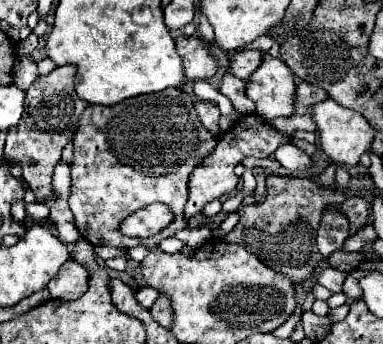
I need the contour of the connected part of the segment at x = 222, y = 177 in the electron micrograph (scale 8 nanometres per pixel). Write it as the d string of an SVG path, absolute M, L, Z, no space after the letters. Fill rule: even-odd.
M245 116L241 120L237 120L233 124L233 128L229 130L229 134L223 134L219 140L217 140L217 148L213 150L213 154L209 154L201 164L197 164L191 172L191 178L189 178L189 200L185 204L185 220L191 220L197 212L203 210L203 206L215 198L221 198L223 194L231 194L237 186L237 176L233 172L233 168L247 156L255 156L255 158L269 158L279 144L285 144L285 142L295 142L305 154L313 156L317 146L315 144L309 144L309 142L301 142L297 138L287 138L283 134L277 134L277 130L273 130L269 126L267 120L261 120L259 116Z

